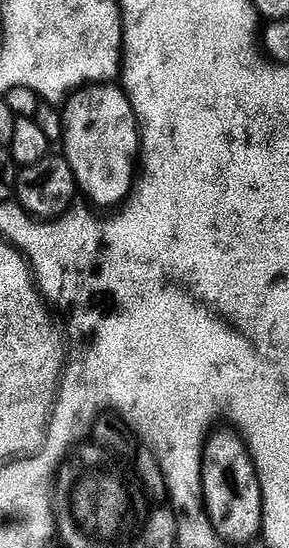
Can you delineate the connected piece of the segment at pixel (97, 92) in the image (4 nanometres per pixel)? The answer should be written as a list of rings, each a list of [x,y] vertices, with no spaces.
[[[110,81],[74,91],[64,104],[63,118],[63,158],[75,173],[80,194],[86,195],[94,208],[120,208],[139,174],[141,154],[141,131],[124,87]]]

